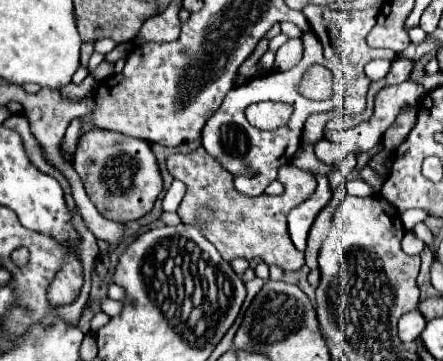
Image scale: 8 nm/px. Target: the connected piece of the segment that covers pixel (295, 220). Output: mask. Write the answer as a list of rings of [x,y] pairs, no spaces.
[[[318,176],[316,180],[318,180],[316,192],[306,202],[302,202],[300,206],[296,206],[288,214],[288,232],[290,232],[290,238],[292,238],[292,242],[294,242],[294,246],[298,250],[306,248],[306,236],[308,236],[308,230],[310,230],[314,218],[318,216],[318,212],[332,198],[332,190],[330,190],[328,178],[326,176]]]

